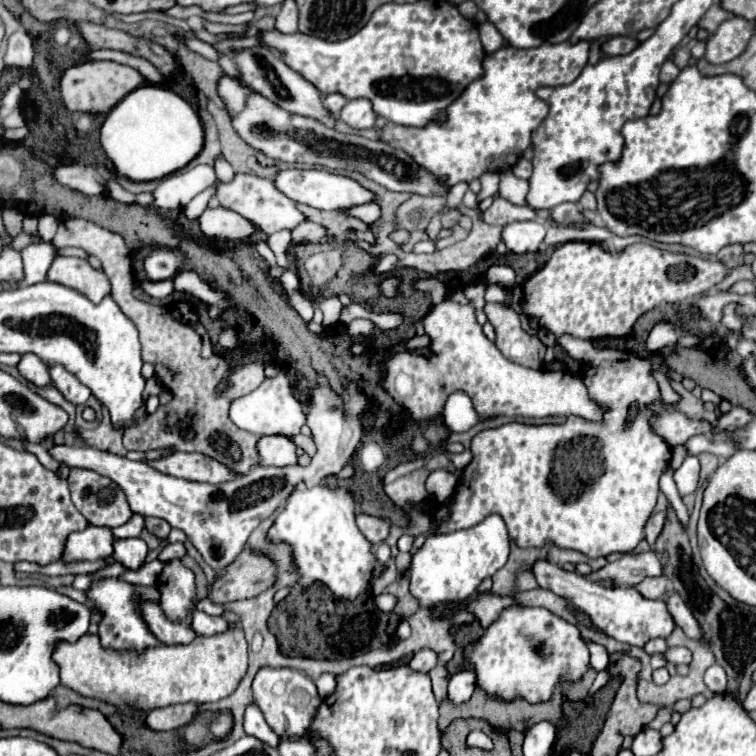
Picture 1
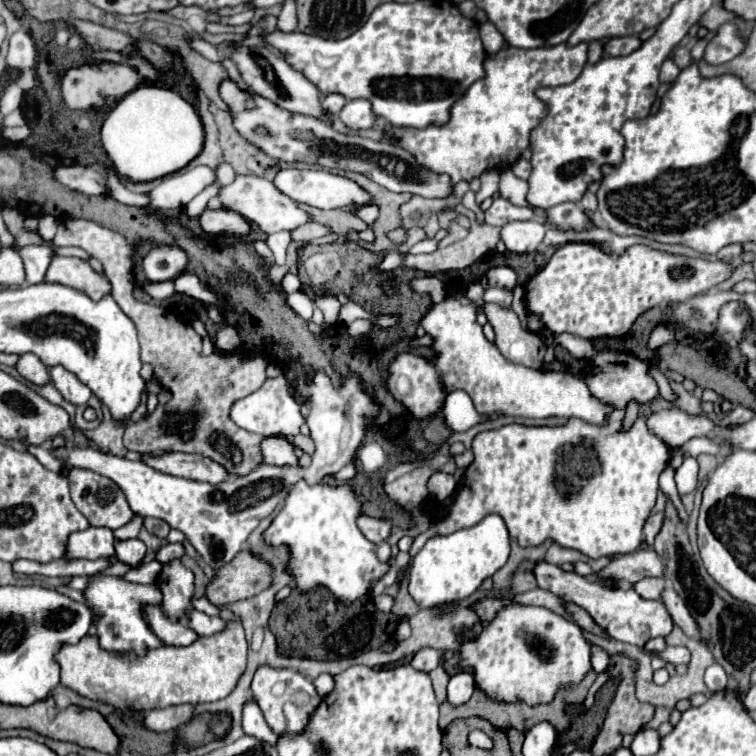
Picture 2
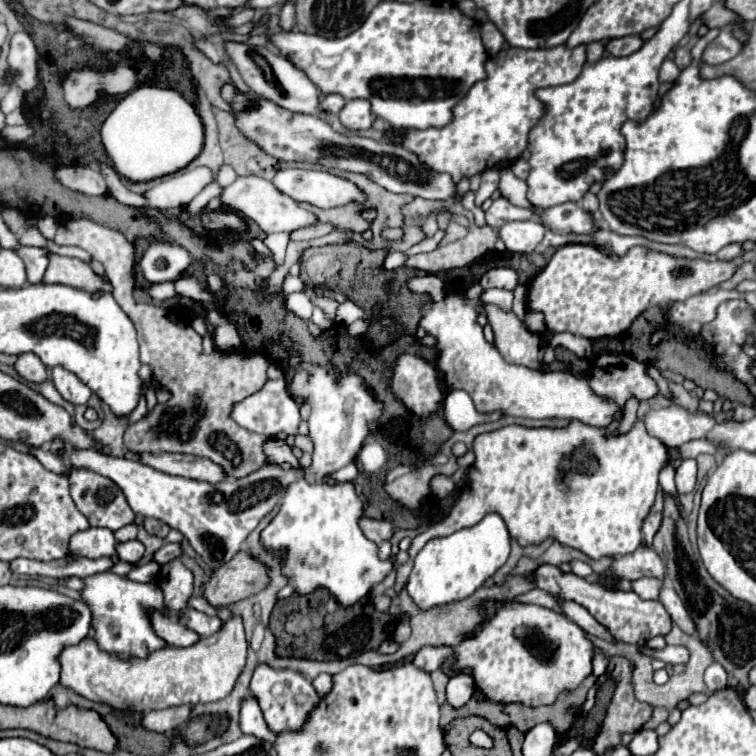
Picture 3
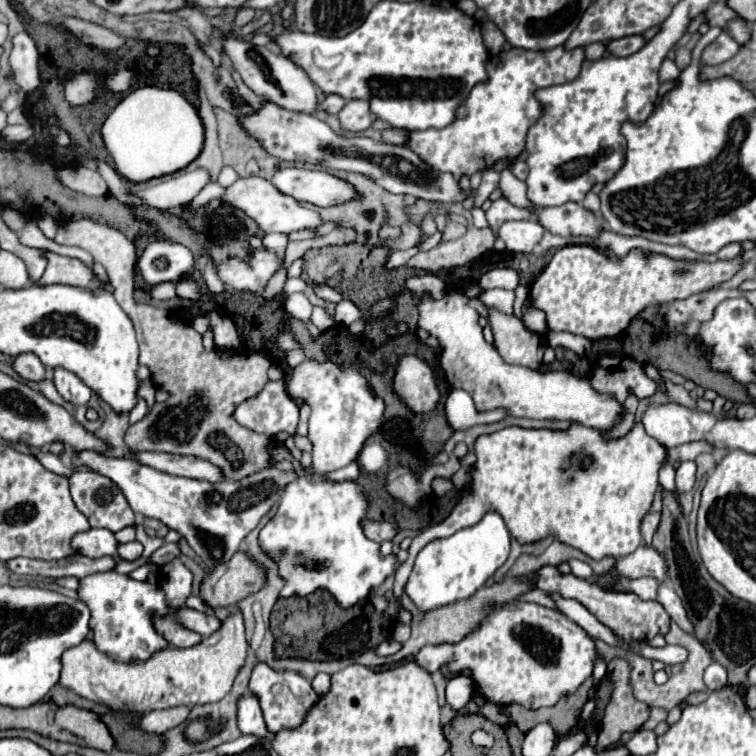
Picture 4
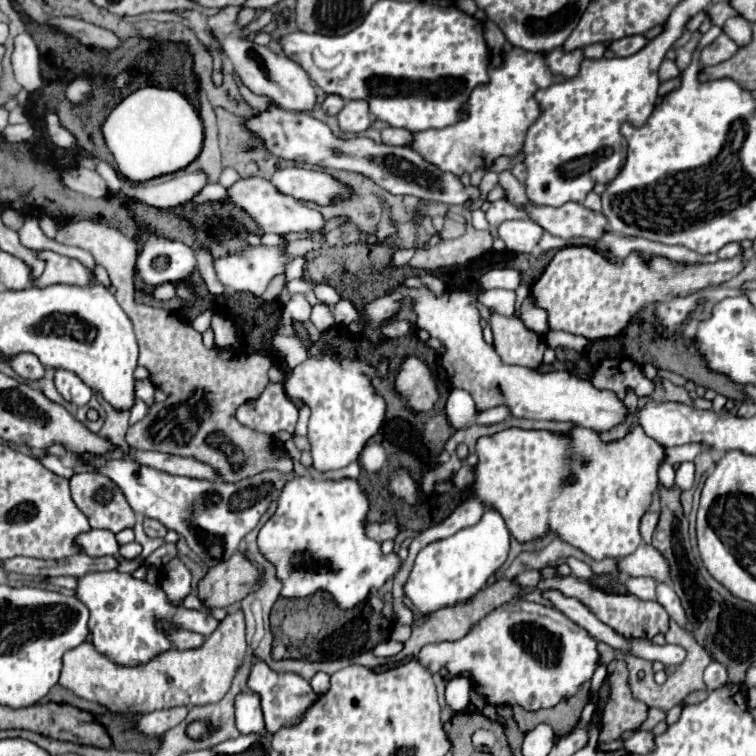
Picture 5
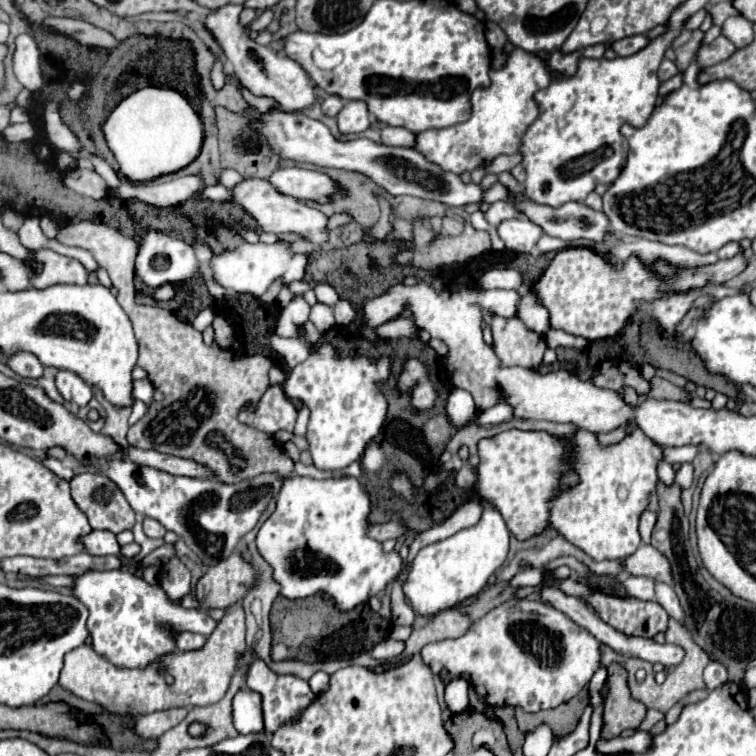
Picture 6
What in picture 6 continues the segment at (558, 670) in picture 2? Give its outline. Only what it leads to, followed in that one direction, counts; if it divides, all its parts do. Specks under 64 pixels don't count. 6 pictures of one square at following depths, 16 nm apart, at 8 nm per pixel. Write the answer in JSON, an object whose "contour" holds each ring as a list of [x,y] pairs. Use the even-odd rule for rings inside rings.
{"contour":[[[510,598],[504,604],[492,608],[480,620],[472,622],[466,634],[426,644],[422,648],[422,656],[434,674],[446,670],[452,676],[466,676],[472,682],[476,694],[484,698],[488,706],[520,706],[526,712],[540,712],[568,702],[592,680],[594,672],[602,664],[600,644],[600,640],[596,640],[586,628],[570,620],[564,612],[544,602]]]}

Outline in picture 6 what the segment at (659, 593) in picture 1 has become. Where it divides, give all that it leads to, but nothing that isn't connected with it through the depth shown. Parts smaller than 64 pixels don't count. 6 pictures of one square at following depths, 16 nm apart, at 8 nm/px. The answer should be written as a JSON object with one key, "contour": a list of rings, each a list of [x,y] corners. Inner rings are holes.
{"contour":[[[626,576],[622,580],[622,586],[624,586],[624,590],[626,590],[626,594],[630,598],[644,600],[644,602],[654,600],[654,580],[652,578],[646,578],[646,576]]]}

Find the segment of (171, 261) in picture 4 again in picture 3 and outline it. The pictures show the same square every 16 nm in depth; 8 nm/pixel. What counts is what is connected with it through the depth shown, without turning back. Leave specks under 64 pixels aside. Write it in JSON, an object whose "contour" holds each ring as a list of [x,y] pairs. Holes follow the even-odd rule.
{"contour":[[[150,240],[138,266],[148,284],[160,284],[166,280],[176,282],[180,276],[188,274],[192,262],[192,254],[184,246],[166,240]]]}

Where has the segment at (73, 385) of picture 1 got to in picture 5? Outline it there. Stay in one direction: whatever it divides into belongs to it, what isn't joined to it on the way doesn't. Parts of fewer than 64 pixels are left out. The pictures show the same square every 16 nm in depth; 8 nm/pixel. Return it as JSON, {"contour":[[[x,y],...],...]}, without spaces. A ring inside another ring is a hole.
{"contour":[[[58,370],[54,380],[56,380],[58,392],[64,396],[66,402],[72,402],[72,404],[76,404],[76,406],[84,406],[84,404],[88,404],[88,400],[92,398],[90,386],[86,386],[74,372]]]}

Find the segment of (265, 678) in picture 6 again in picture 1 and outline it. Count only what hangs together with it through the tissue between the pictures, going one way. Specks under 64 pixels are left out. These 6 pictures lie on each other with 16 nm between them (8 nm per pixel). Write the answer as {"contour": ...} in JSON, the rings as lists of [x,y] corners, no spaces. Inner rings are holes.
{"contour":[[[260,668],[252,682],[254,702],[262,710],[268,726],[282,738],[304,736],[310,728],[316,708],[322,704],[322,698],[316,692],[314,682],[298,670],[292,668]]]}

